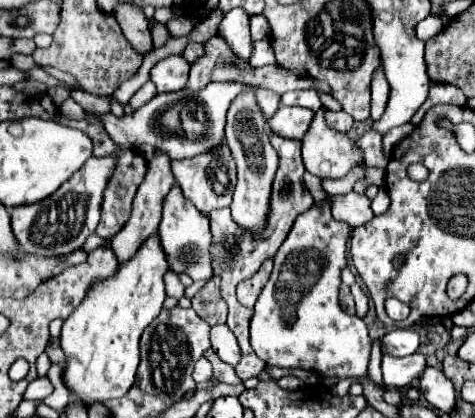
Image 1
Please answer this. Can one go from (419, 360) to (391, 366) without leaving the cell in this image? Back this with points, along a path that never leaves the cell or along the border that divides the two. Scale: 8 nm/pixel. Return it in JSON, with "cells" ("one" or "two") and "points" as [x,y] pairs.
{"cells":"one","points":[[398,372]]}

